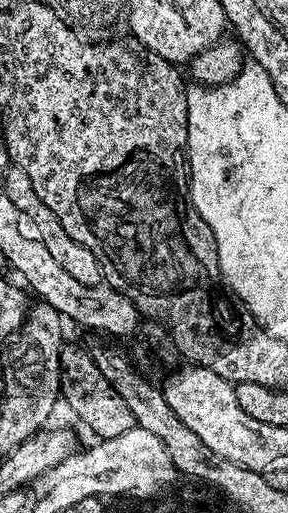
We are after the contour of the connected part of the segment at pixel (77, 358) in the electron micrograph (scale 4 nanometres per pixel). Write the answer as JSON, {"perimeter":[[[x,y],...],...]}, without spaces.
{"perimeter":[[[62,344],[59,367],[61,368],[61,397],[64,404],[65,401],[69,404],[70,411],[94,433],[94,438],[115,439],[115,435],[123,435],[123,431],[131,431],[135,427],[131,407],[127,407],[127,403],[123,403],[123,395],[119,395],[119,391],[115,391],[115,387],[107,383],[107,379],[101,374],[97,364],[93,362],[93,354],[88,348],[85,350],[77,345]]]}

